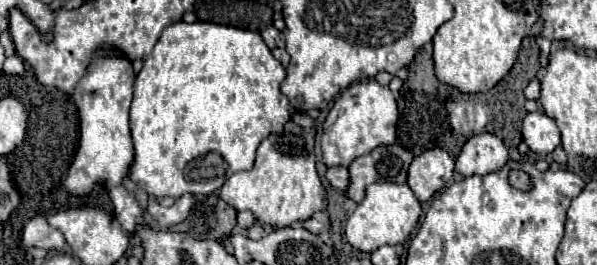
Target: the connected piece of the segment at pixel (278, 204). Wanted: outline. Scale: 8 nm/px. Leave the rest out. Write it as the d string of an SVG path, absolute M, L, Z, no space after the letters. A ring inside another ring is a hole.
M292 120L280 134L270 134L258 148L254 168L236 172L220 188L220 198L232 208L250 210L262 226L284 228L294 222L304 222L314 212L326 208L324 186L316 172L314 136Z

